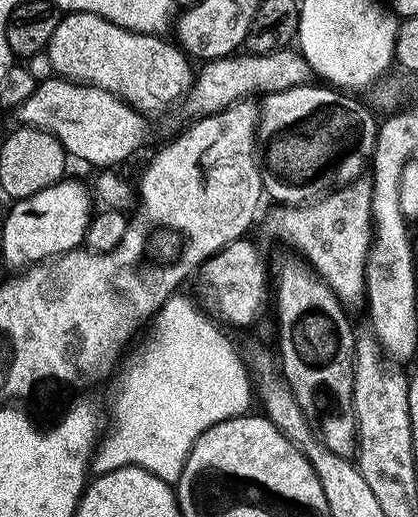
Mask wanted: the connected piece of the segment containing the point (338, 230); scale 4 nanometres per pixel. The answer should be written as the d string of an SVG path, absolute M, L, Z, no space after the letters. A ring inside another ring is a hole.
M359 179L337 190L336 195L327 195L319 200L311 201L308 205L292 205L289 207L275 208L275 213L271 215L270 221L274 224L274 233L282 241L287 241L292 248L295 249L297 256L301 258L305 264L309 265L319 277L325 281L326 285L338 297L339 301L347 307L353 307L358 300L366 297L366 260L370 254L370 243L374 239L374 216L372 215L372 184L369 180Z

